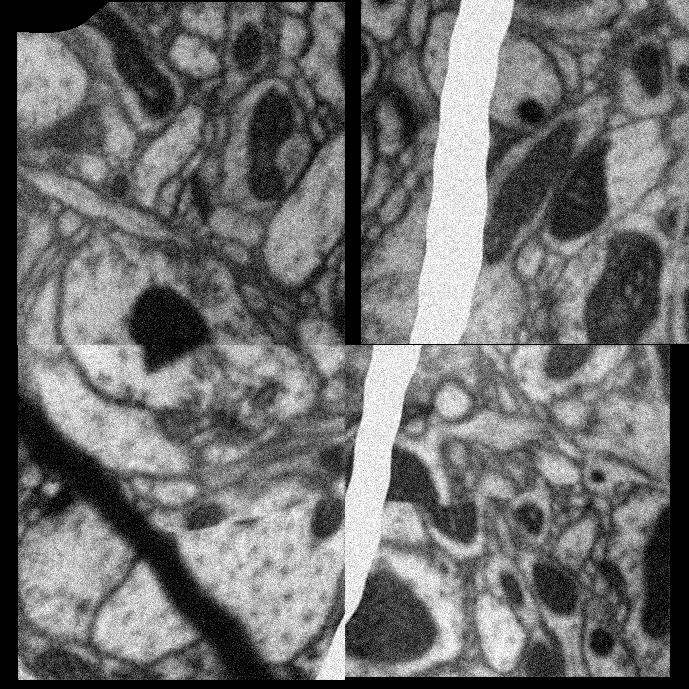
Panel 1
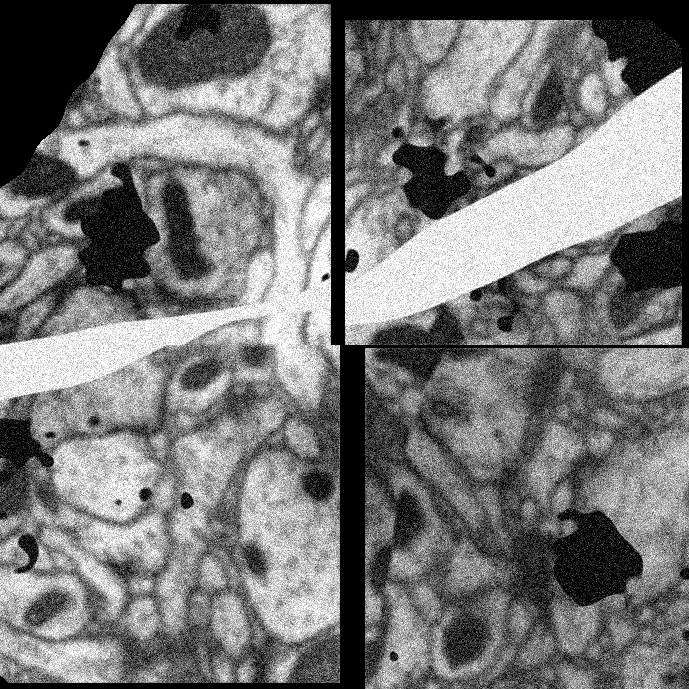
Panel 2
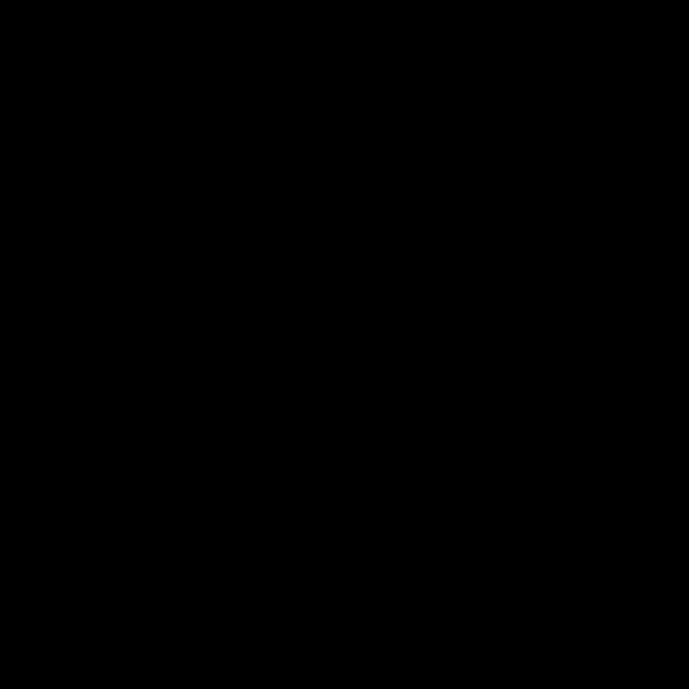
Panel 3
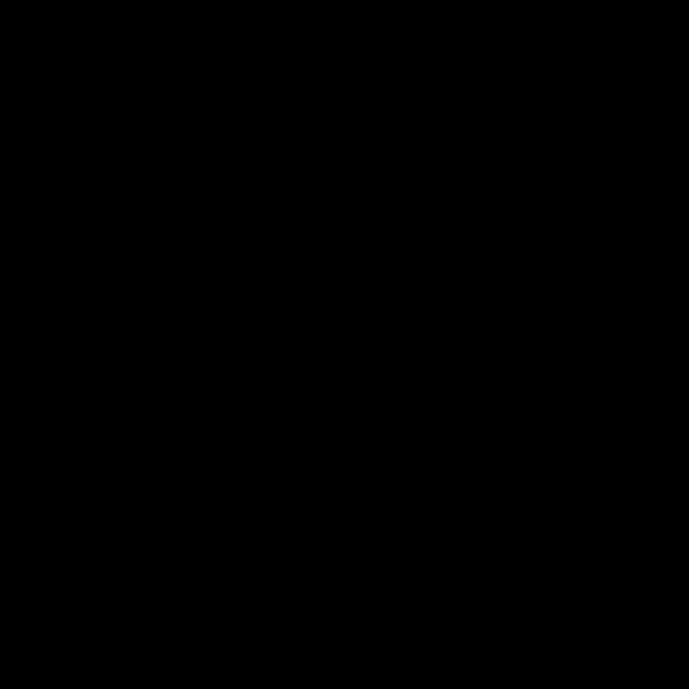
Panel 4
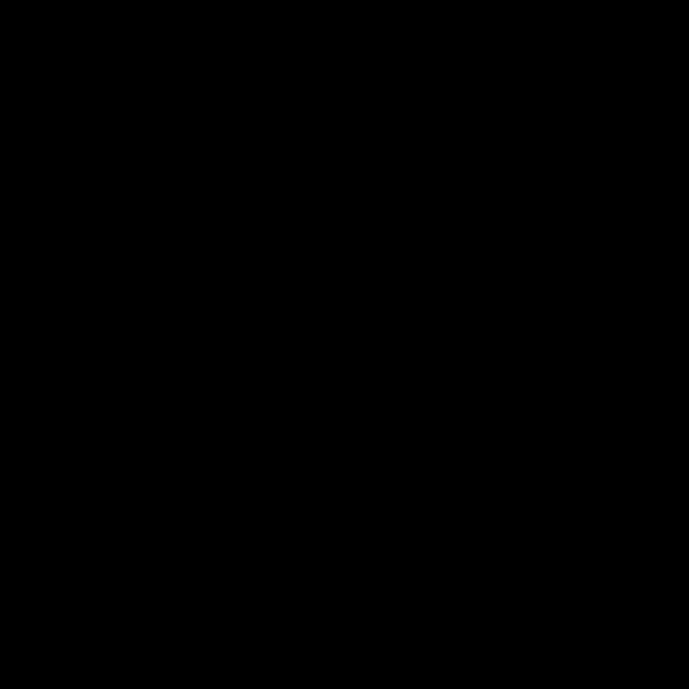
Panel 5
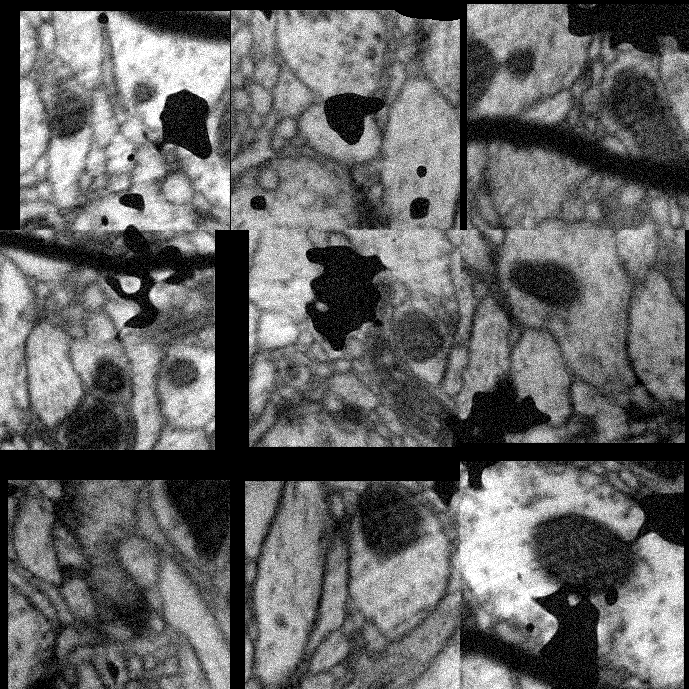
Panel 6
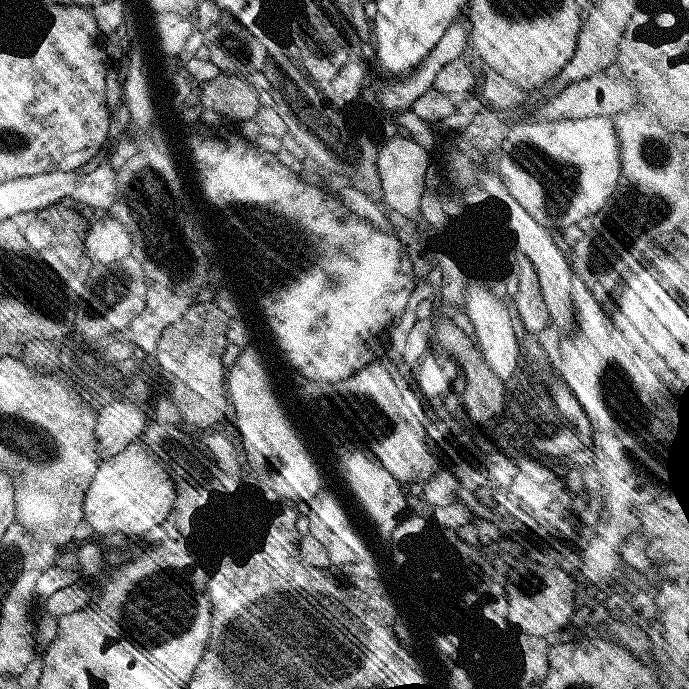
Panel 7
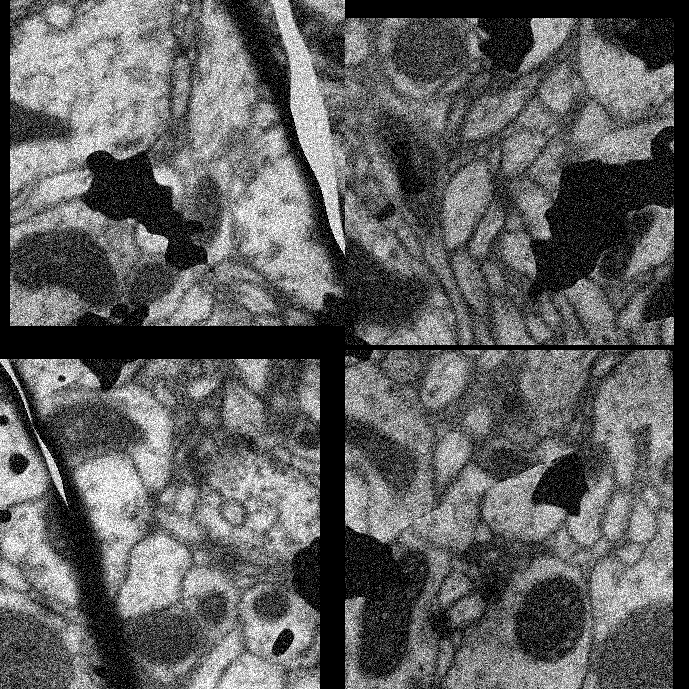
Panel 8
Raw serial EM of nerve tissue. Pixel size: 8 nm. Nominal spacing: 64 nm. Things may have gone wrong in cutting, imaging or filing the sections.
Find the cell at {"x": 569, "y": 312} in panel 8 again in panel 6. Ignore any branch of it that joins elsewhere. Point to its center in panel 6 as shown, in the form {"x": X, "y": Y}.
{"x": 195, "y": 685}

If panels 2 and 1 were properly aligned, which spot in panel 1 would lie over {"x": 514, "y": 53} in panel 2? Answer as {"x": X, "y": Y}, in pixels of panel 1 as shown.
{"x": 82, "y": 101}

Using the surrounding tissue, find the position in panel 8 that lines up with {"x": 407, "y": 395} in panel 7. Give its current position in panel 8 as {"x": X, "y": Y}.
{"x": 167, "y": 405}

